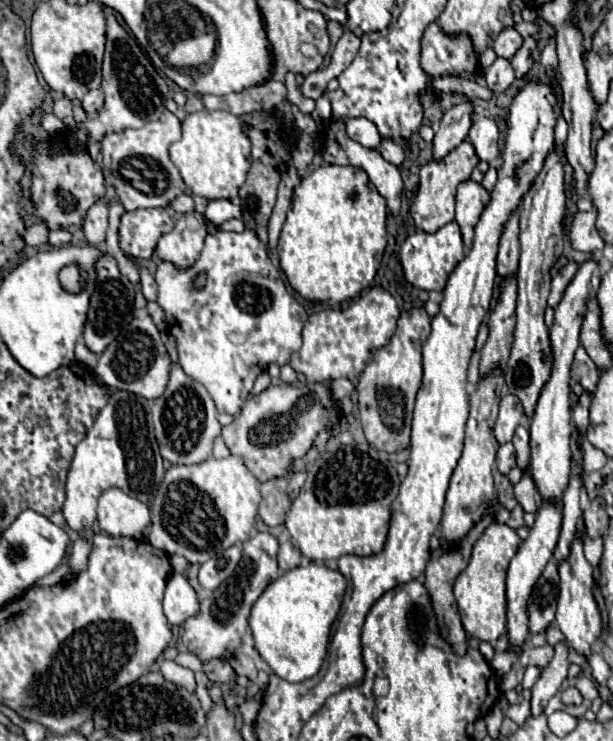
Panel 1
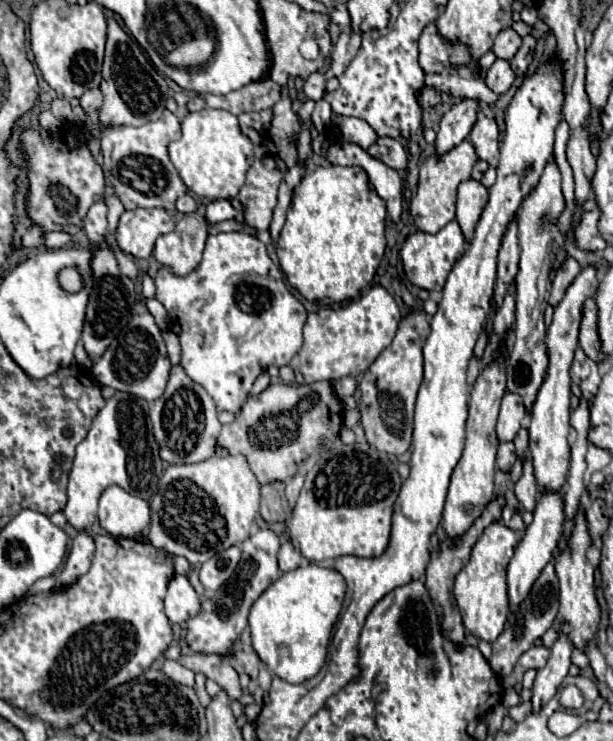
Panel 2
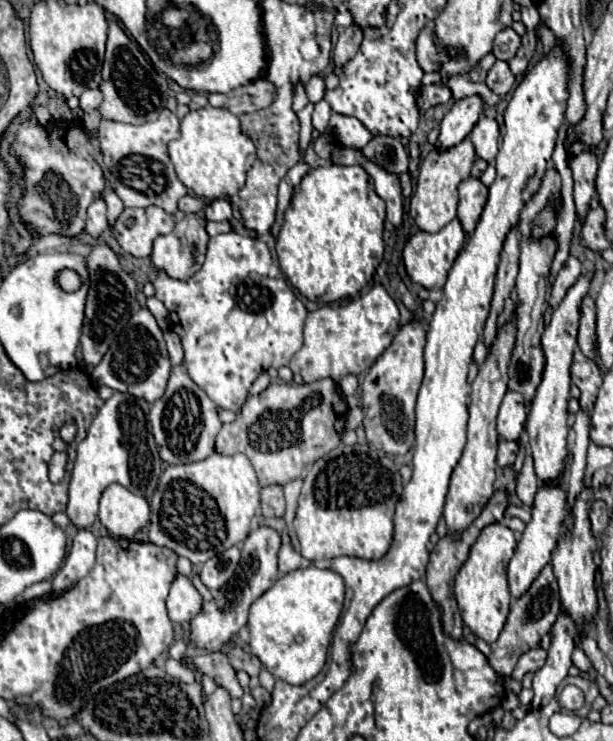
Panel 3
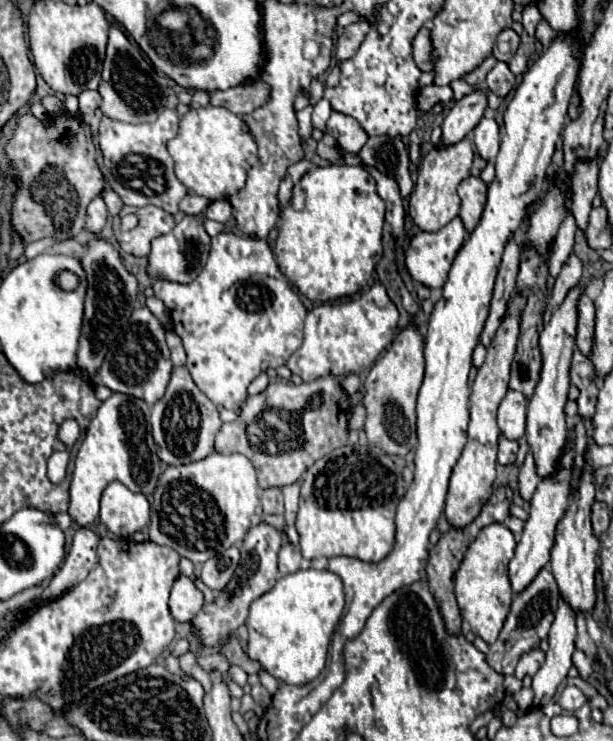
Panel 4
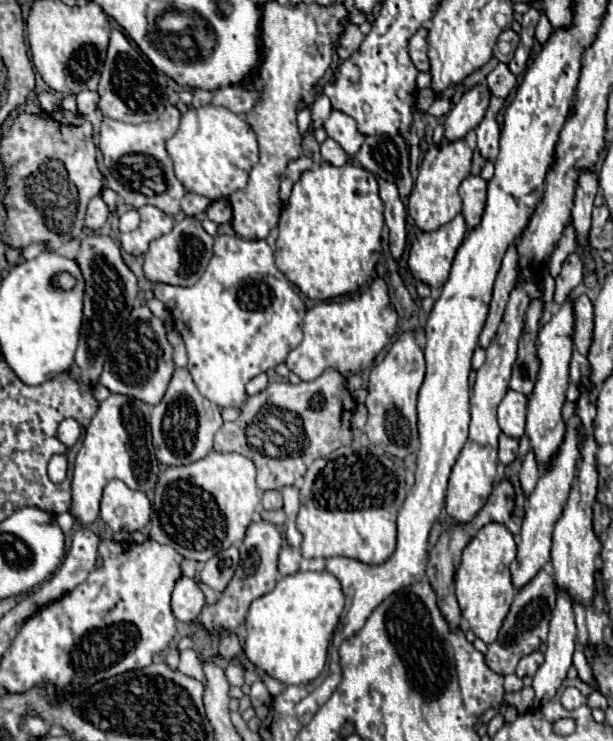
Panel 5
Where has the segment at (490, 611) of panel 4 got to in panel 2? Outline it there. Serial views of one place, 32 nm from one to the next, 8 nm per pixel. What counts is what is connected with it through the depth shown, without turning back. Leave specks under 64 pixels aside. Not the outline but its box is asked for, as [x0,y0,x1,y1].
[454,522,518,642]

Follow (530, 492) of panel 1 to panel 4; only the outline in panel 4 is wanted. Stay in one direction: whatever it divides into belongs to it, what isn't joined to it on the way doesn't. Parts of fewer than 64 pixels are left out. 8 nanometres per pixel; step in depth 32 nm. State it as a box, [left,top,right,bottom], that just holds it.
[518,452,540,502]

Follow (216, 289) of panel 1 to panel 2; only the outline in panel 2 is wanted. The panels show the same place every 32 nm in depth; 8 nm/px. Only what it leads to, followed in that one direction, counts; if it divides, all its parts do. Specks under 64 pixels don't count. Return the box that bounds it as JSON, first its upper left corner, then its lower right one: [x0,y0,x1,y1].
[156,232,306,414]

